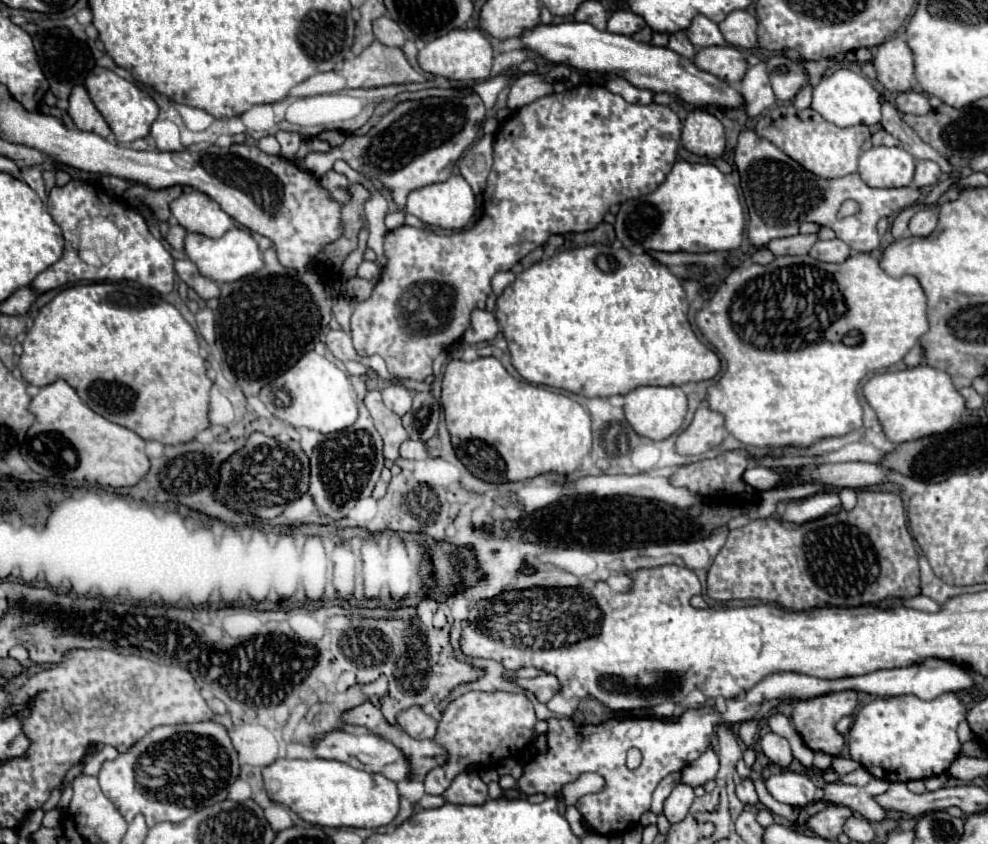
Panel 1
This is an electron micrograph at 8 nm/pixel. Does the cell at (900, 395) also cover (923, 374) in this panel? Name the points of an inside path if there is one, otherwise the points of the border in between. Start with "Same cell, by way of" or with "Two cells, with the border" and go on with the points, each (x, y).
Same cell, by way of (901, 388), (909, 386)

